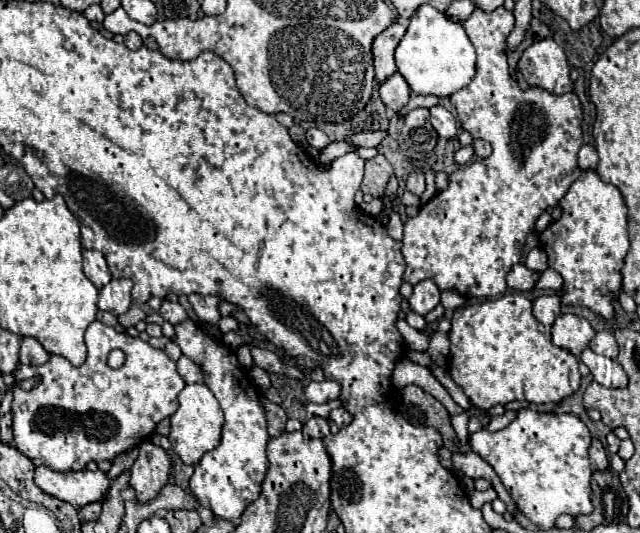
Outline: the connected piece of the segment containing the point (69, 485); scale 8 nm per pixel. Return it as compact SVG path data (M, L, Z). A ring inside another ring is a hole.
M47 466L35 468L35 484L73 506L87 506L91 502L103 502L111 480L101 470L79 470L79 472L57 472Z

